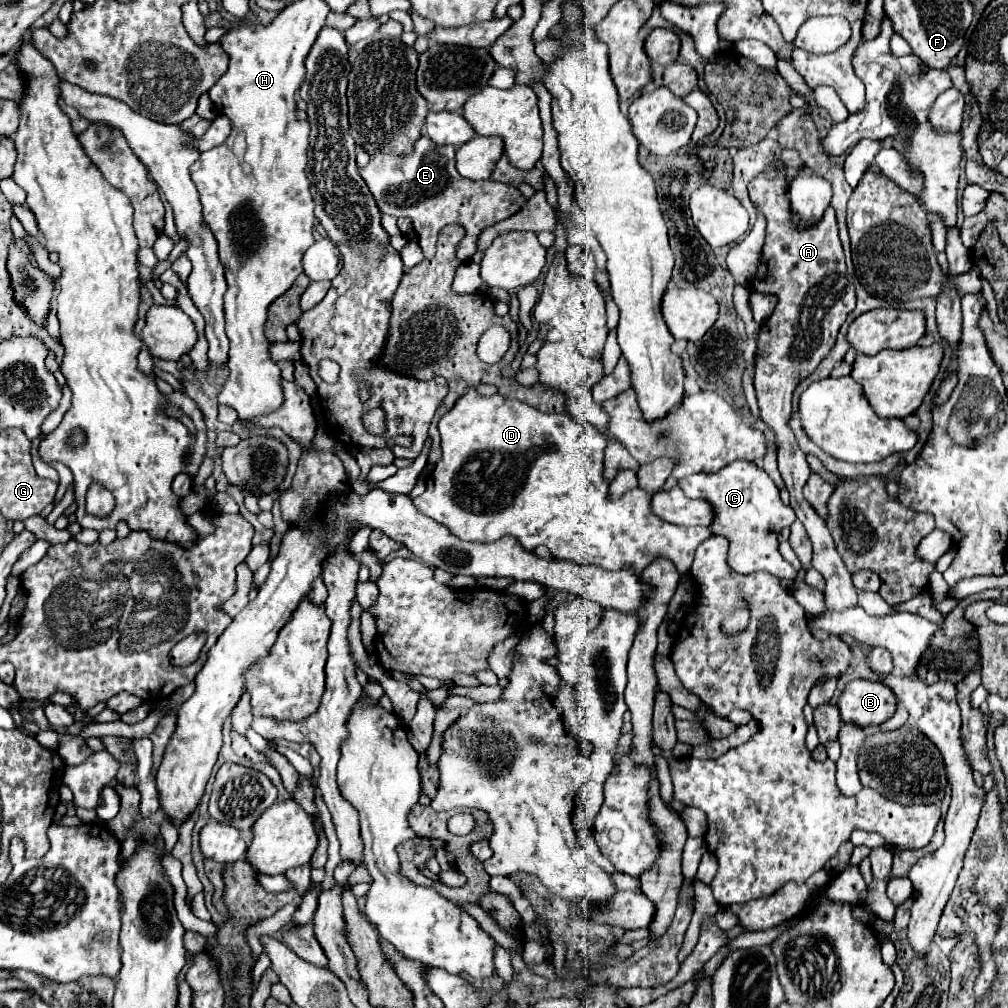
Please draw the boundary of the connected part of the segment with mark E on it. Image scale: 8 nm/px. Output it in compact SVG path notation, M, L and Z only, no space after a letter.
M422 136L410 156L378 154L364 170L360 170L360 174L374 194L380 212L396 218L408 216L412 220L424 258L434 256L440 228L448 224L460 224L466 230L466 236L458 244L456 256L458 260L466 262L476 252L478 234L486 226L514 216L526 206L526 198L518 188L504 186L500 182L462 178L454 168L454 154L454 146L438 146L428 136Z

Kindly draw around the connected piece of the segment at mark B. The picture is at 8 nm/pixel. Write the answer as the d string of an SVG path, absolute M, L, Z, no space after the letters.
M850 680L840 694L838 712L844 724L860 728L878 726L896 712L896 700L888 686L870 680Z

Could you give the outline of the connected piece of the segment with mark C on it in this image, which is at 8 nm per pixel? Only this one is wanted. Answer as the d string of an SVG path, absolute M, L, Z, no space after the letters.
M736 460L724 466L720 472L698 472L678 480L678 486L688 498L702 498L710 502L714 510L714 520L710 524L712 534L728 538L728 564L738 574L750 574L756 570L770 572L778 578L794 580L794 568L778 552L778 534L784 526L790 526L796 520L796 514L790 506L784 506L780 500L780 490L772 478L756 464L748 460Z

